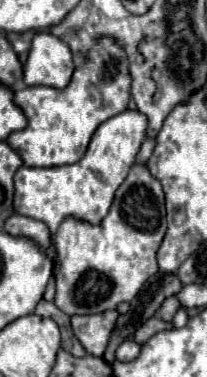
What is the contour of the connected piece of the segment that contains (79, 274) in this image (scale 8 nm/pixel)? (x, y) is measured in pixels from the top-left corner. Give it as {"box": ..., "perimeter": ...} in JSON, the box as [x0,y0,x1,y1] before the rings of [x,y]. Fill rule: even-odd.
{"box":[55,164,167,316],"perimeter":[[[135,164],[129,176],[119,186],[119,190],[115,192],[111,210],[101,220],[101,224],[89,224],[73,216],[61,222],[55,234],[55,248],[61,262],[61,270],[57,276],[57,294],[55,294],[57,308],[61,308],[67,316],[75,316],[75,314],[99,314],[117,308],[117,304],[121,302],[131,302],[135,294],[141,290],[141,286],[147,282],[147,278],[159,272],[155,252],[165,236],[165,230],[167,230],[167,220],[165,220],[165,200],[161,184],[157,178],[151,176],[145,164]]]}

